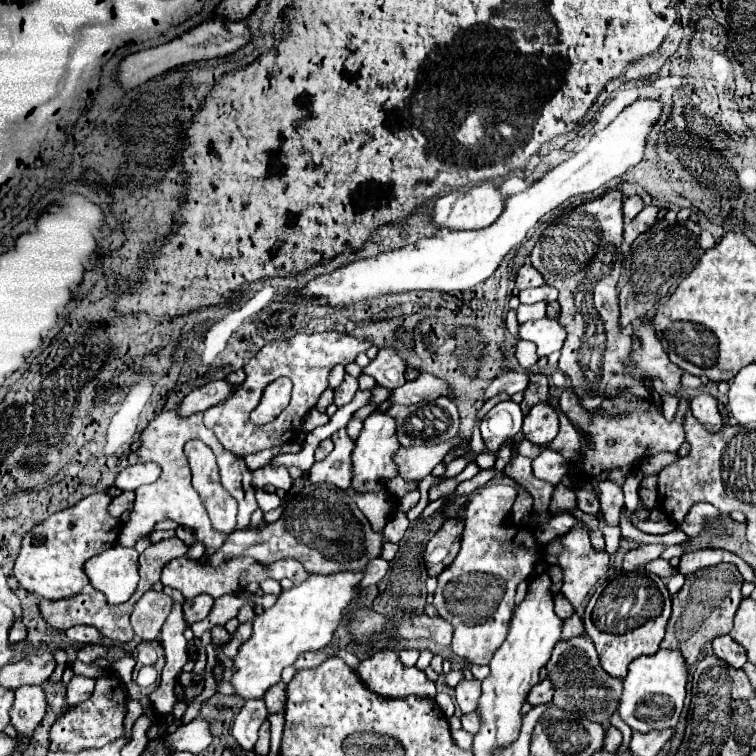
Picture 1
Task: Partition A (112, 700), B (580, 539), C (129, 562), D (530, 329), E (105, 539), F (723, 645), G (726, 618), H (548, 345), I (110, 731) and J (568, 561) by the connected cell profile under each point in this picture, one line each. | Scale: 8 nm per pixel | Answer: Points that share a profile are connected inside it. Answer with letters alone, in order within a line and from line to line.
A I
B J
C
D H
E
F
G

